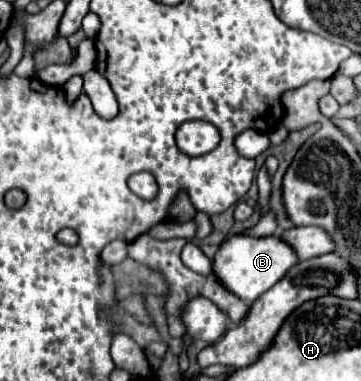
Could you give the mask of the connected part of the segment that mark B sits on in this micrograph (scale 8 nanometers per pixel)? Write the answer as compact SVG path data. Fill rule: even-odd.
M279 235L269 237L233 237L225 241L225 245L215 255L215 275L227 289L231 289L237 297L241 297L247 303L253 303L257 297L261 297L267 289L271 289L277 281L283 279L283 275L297 263L297 253L291 245L287 245Z

